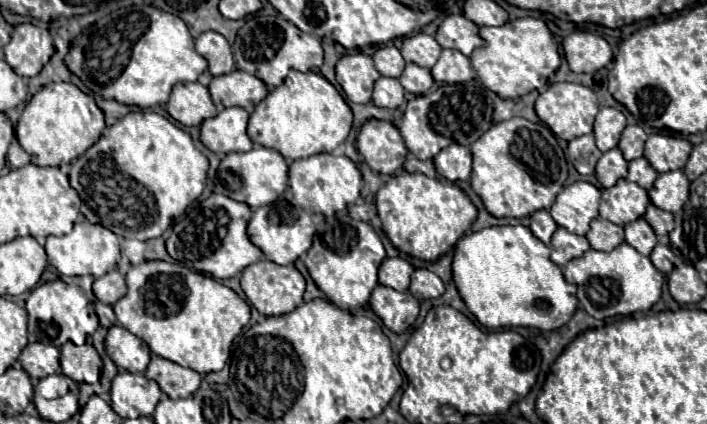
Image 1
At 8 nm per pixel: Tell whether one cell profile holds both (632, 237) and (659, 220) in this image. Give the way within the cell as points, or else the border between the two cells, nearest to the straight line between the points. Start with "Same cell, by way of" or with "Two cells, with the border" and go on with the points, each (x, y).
Two cells, with the border (643, 218), (650, 224), (650, 227), (652, 227), (654, 233), (656, 233), (657, 240), (659, 240), (659, 244)

